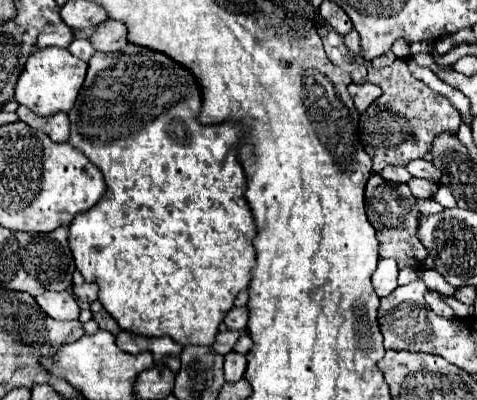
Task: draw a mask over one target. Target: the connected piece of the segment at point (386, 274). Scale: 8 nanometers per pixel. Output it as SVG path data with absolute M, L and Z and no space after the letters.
M382 258L378 262L378 268L376 272L372 274L372 284L374 284L374 290L378 296L388 296L390 292L396 290L398 286L398 266L394 260L390 258Z

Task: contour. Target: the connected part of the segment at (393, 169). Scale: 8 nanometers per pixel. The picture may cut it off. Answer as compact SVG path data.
M386 166L380 176L384 176L384 180L390 180L390 182L410 182L412 180L412 174L404 168L404 166Z

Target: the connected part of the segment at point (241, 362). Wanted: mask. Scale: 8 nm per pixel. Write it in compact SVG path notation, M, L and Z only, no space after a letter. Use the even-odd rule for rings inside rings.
M228 352L224 358L226 358L224 360L226 380L228 382L240 380L244 376L244 370L246 370L246 356L244 354L238 354L238 352Z

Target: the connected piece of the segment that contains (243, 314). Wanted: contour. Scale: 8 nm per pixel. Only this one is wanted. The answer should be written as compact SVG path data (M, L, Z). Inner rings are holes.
M234 306L224 318L224 324L228 326L228 330L238 330L246 326L246 322L248 322L248 306L240 306L240 308Z

